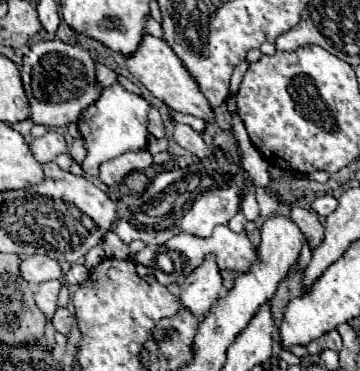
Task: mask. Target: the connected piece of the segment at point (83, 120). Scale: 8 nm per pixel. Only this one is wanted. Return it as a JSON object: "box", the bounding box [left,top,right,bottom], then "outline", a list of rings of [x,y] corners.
{"box":[78,85,150,177],"outline":[[[110,85],[108,89],[102,91],[98,101],[92,103],[78,119],[78,129],[82,139],[86,141],[86,151],[88,151],[86,159],[82,161],[82,169],[86,175],[96,177],[104,161],[120,157],[126,151],[146,147],[148,109],[150,105],[140,95],[130,93],[120,85]]]}

